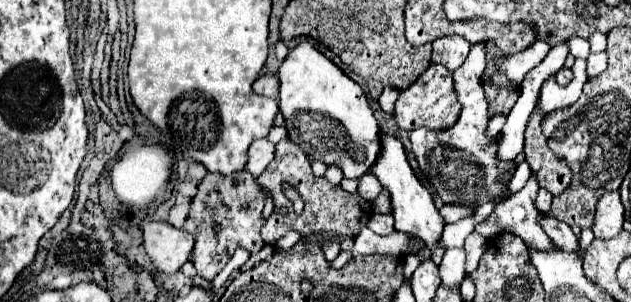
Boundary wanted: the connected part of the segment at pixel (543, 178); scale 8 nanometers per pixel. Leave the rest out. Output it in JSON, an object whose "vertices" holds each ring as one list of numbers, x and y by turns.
{"vertices":[[532,112,526,128,526,160,530,162,530,168,538,174,540,188,546,188,556,196,570,184,570,168,566,160,550,152,550,148,546,146,546,138,540,130,540,120,542,116,536,116]]}

